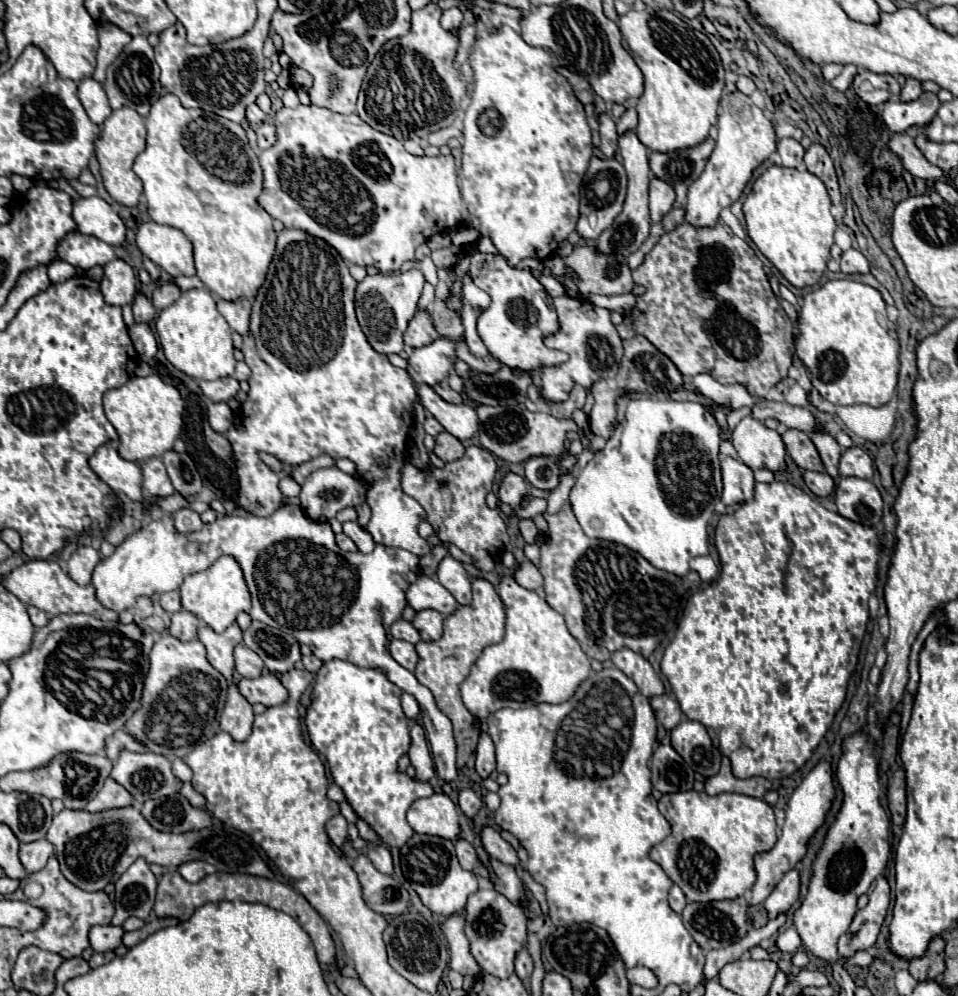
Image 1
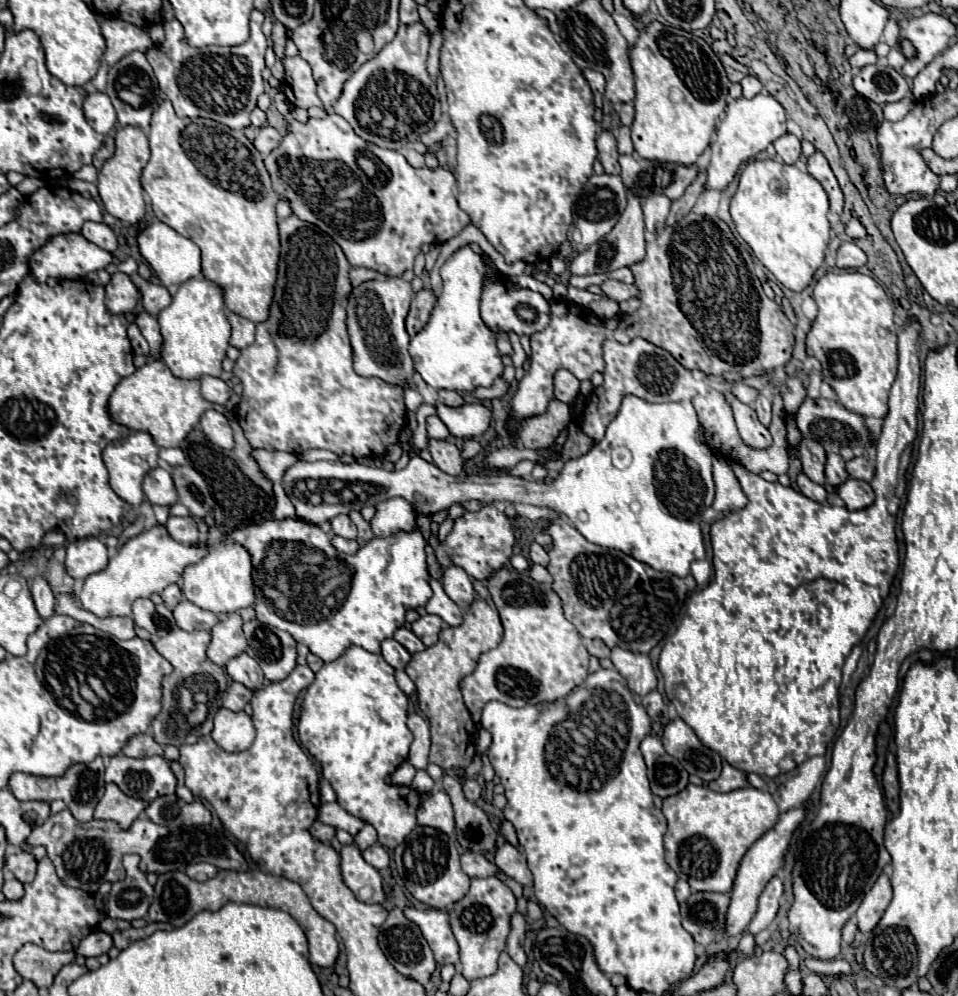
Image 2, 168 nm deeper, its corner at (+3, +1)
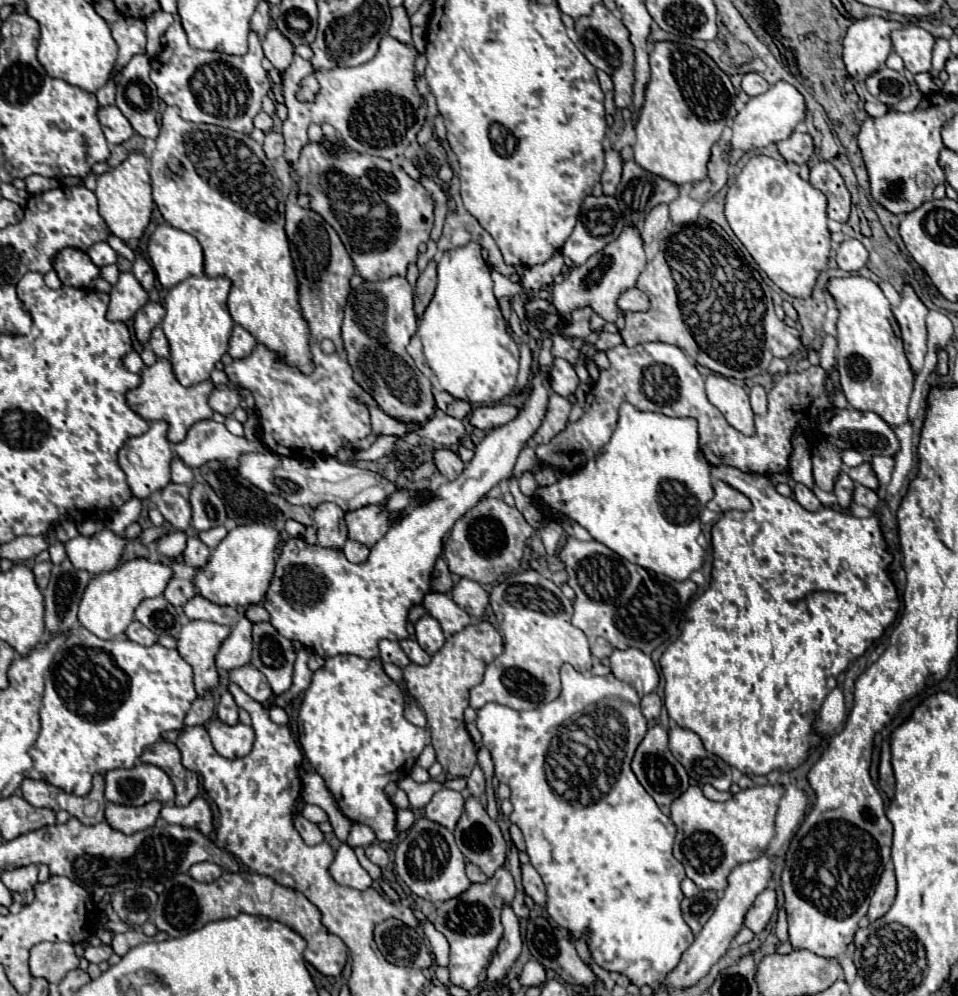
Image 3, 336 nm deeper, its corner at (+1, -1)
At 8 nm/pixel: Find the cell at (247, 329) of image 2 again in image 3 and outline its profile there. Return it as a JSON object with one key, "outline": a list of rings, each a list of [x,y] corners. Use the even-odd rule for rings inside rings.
{"outline":[[[235,324],[233,332],[231,332],[231,340],[229,340],[229,354],[233,358],[243,358],[247,356],[253,346],[257,344],[257,340],[251,336],[251,332],[247,332],[243,326]]]}

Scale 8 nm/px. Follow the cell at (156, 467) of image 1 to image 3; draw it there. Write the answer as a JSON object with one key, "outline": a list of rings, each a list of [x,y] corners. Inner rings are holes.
{"outline":[[[169,482],[167,488],[163,488],[155,502],[157,510],[163,514],[165,520],[169,520],[179,530],[187,530],[191,522],[191,506],[189,506],[189,486]]]}

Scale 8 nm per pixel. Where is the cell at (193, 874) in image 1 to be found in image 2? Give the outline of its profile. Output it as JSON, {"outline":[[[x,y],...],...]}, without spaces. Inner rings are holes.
{"outline":[[[201,862],[201,864],[191,864],[191,866],[187,868],[187,874],[189,874],[189,878],[193,878],[193,880],[205,882],[205,880],[209,880],[209,878],[213,878],[213,876],[217,874],[217,868],[211,866],[211,864],[207,864],[207,862]]]}

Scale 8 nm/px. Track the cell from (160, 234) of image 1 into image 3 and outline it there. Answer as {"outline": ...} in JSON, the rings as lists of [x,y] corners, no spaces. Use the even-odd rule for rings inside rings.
{"outline":[[[159,226],[151,234],[147,248],[157,280],[165,288],[173,288],[187,276],[203,274],[203,250],[191,234],[181,236],[173,226]]]}

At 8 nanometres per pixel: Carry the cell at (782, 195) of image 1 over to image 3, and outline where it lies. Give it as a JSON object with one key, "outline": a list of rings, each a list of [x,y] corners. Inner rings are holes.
{"outline":[[[753,156],[725,198],[725,216],[755,258],[759,268],[787,294],[809,298],[817,276],[827,266],[831,234],[827,228],[827,198],[813,188],[785,160]]]}

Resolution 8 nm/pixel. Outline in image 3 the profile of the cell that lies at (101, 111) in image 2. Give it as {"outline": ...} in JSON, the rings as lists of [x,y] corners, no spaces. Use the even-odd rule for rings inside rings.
{"outline":[[[101,106],[97,116],[99,116],[99,124],[101,124],[103,134],[105,134],[109,144],[121,144],[133,134],[131,124],[119,112],[117,106]]]}

